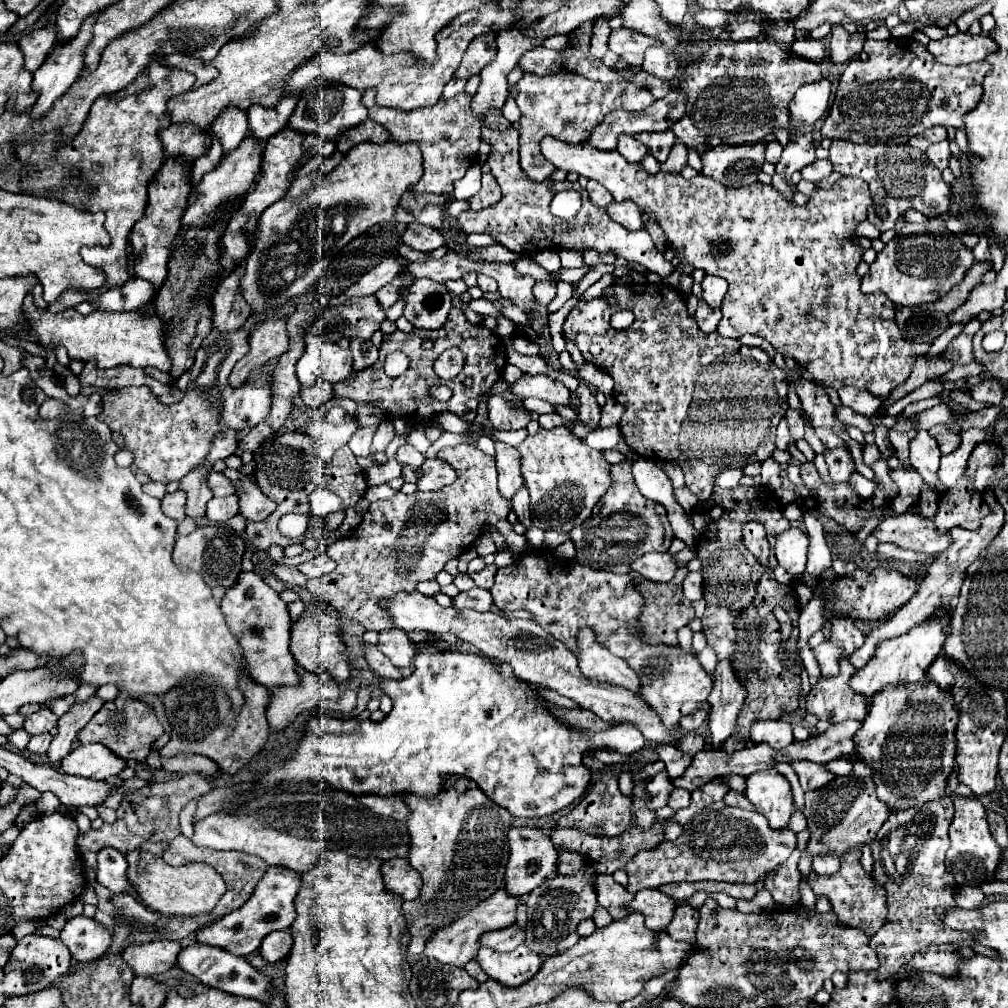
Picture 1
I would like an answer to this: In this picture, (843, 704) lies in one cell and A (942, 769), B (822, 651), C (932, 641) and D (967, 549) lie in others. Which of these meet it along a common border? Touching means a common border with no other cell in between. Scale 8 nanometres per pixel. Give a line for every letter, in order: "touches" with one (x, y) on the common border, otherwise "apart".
A: touches (867, 711)
B: touches (833, 676)
C: touches (854, 689)
D: touches (851, 664)

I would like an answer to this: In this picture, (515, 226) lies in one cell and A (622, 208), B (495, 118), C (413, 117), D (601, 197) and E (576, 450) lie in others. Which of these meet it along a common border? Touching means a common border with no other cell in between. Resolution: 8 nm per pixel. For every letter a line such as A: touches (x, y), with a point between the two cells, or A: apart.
A: touches (620, 223)
B: touches (497, 130)
C: touches (480, 133)
D: touches (593, 202)
E: apart

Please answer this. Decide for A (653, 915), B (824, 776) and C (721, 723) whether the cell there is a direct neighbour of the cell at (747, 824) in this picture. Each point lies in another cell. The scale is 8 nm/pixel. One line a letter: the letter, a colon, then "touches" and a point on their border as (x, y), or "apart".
A: touches (644, 889)
B: apart
C: apart

